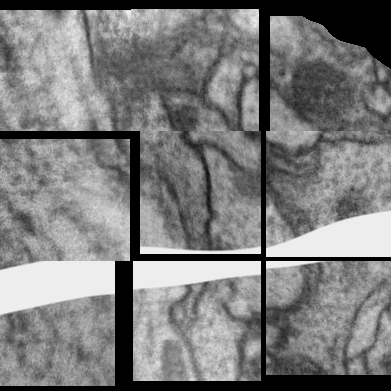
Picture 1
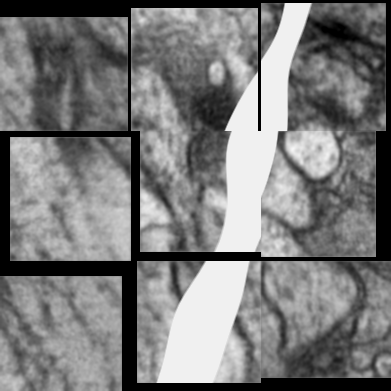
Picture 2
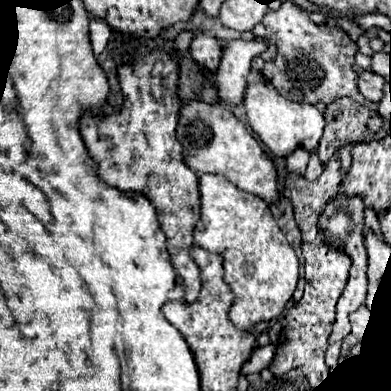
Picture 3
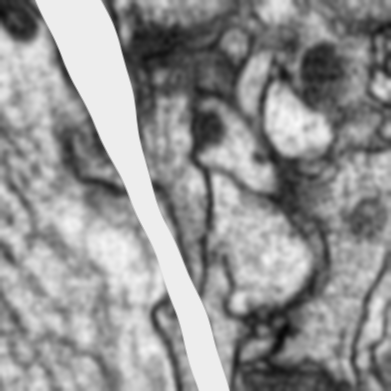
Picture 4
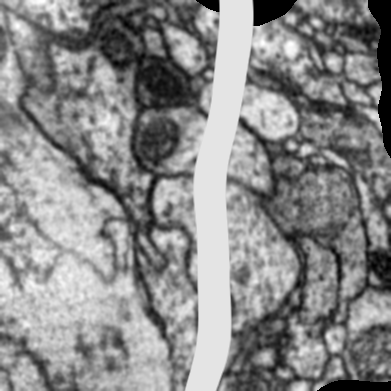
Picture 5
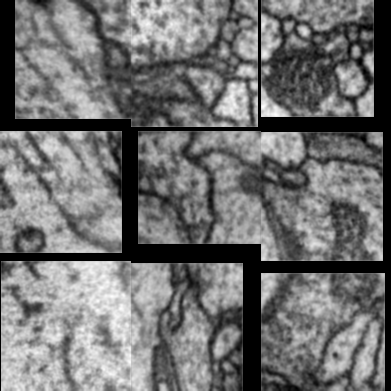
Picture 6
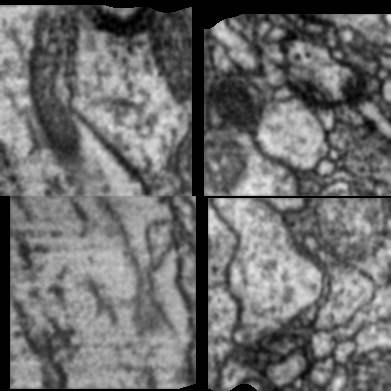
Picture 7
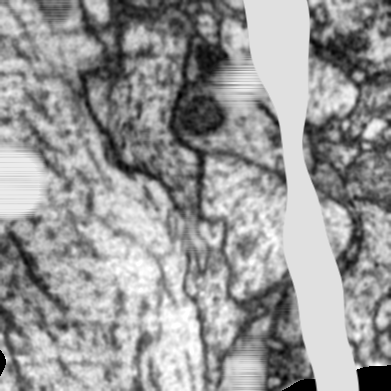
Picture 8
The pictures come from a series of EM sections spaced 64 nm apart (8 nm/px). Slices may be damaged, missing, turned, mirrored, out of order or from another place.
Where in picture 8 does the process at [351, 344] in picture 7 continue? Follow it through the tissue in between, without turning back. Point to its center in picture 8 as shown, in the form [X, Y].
[387, 311]

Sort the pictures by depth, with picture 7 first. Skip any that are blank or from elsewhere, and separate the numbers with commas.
7, 2, 5, 8, 3, 4, 1, 6

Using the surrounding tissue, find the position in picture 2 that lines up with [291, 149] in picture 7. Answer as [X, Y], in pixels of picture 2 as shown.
[311, 159]

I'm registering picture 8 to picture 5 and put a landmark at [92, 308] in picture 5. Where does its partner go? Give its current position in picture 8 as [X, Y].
[138, 287]

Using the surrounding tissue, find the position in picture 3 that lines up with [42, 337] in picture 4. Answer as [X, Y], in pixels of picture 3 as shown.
[72, 339]

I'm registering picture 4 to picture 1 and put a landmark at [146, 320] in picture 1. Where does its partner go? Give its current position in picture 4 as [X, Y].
[129, 327]

